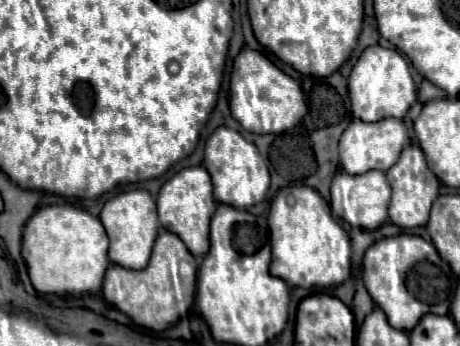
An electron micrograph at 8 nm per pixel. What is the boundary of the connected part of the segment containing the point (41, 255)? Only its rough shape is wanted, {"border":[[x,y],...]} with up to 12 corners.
{"border":[[40,207],[22,255],[40,293],[98,293],[108,261],[100,219]]}

